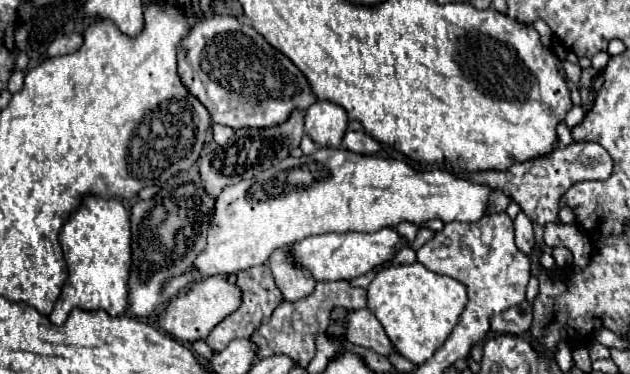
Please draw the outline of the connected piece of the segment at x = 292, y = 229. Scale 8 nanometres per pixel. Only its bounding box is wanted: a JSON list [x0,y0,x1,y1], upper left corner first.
[195,148,491,276]

